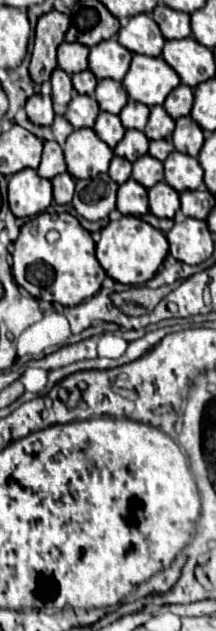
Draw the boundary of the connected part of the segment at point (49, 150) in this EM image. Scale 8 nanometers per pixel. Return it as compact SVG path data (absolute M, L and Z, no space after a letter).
M46 141L44 143L44 153L42 153L42 163L38 167L38 175L44 179L52 179L58 173L66 171L66 161L62 147L56 141Z

